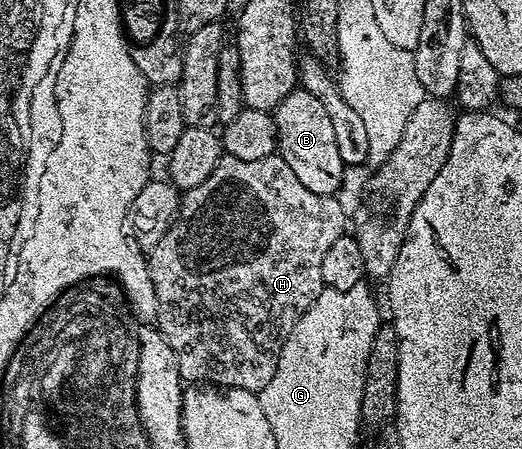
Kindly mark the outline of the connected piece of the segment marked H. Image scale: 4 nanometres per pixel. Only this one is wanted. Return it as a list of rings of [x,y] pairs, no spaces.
[[[274,154],[267,158],[259,158],[255,162],[243,162],[243,158],[222,155],[221,161],[191,190],[187,190],[181,196],[181,206],[177,210],[177,217],[173,224],[159,238],[159,242],[148,253],[149,277],[155,286],[155,298],[157,299],[157,323],[165,341],[171,346],[171,350],[177,356],[177,365],[182,381],[204,382],[210,385],[221,385],[223,387],[242,388],[259,394],[275,378],[275,370],[279,366],[279,354],[299,318],[319,298],[319,294],[324,290],[323,282],[323,258],[327,255],[327,250],[335,242],[335,238],[346,235],[347,217],[343,206],[339,206],[336,196],[320,196],[314,194],[312,190],[307,190],[299,178],[287,166],[287,162],[280,154]]]

